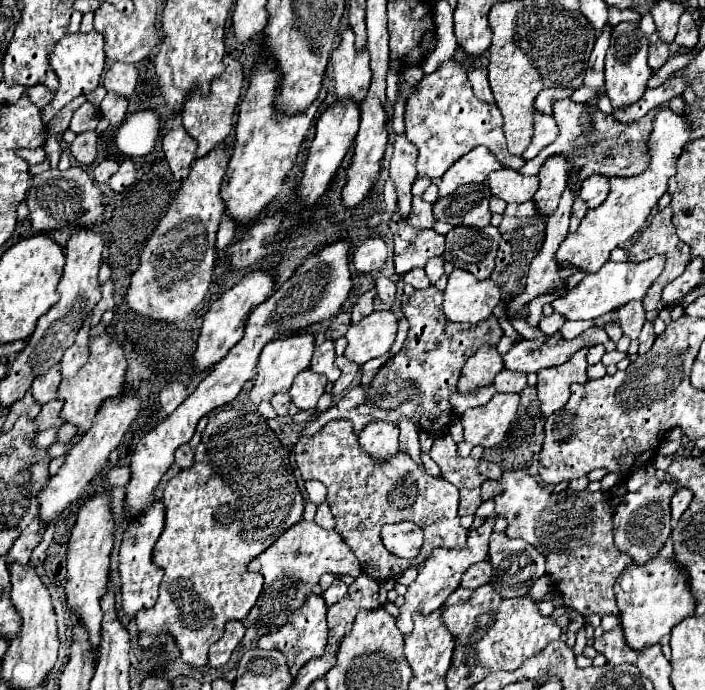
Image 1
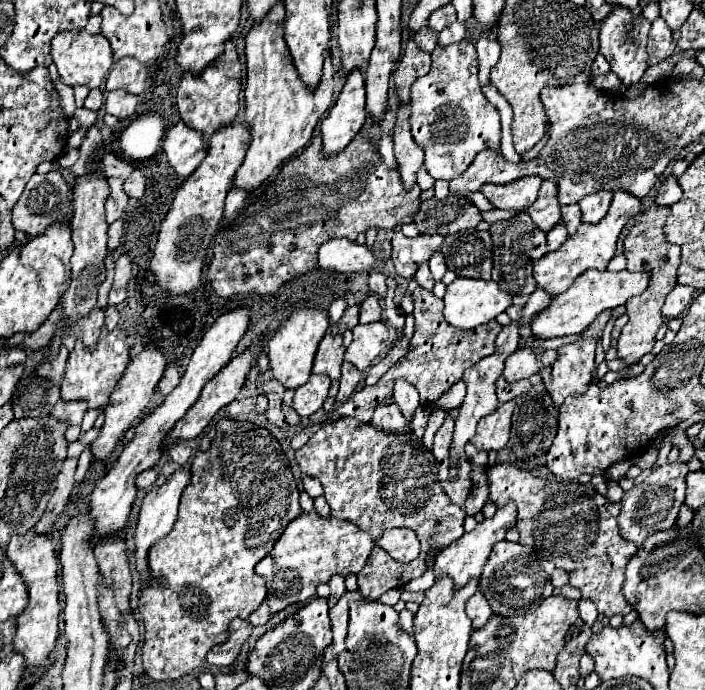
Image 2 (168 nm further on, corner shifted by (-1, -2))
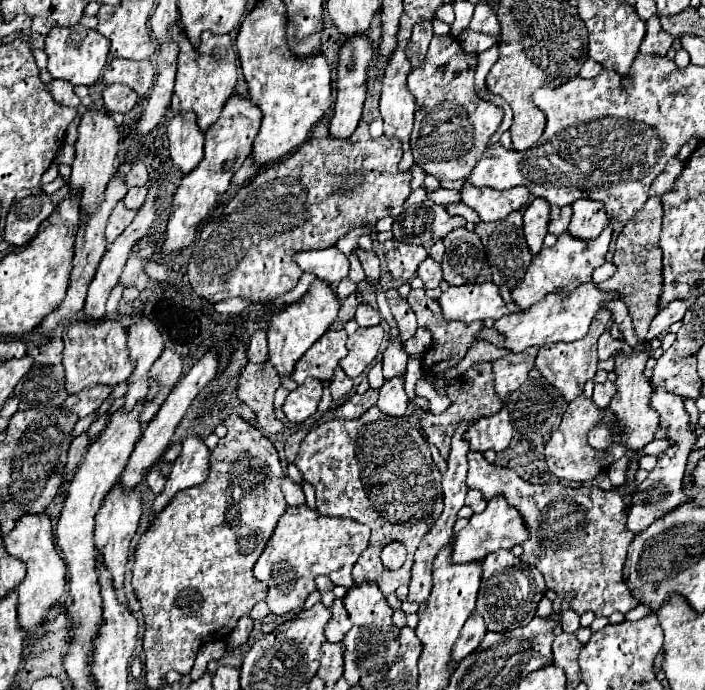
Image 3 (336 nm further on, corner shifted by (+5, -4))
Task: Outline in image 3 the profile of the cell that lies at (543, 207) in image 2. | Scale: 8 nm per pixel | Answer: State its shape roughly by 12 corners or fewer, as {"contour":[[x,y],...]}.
{"contour":[[536,197],[524,211],[524,237],[534,255],[542,249],[550,205]]}

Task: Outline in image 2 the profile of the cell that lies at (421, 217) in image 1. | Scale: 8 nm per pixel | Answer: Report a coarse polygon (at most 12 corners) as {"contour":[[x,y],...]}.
{"contour":[[312,137],[214,235],[218,297],[272,295],[330,239],[412,223],[420,187]]}

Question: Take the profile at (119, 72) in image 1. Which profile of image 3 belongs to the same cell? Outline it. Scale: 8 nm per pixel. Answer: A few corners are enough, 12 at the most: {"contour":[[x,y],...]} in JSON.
{"contour":[[112,59],[104,71],[106,87],[124,83],[140,97],[152,85],[152,61]]}

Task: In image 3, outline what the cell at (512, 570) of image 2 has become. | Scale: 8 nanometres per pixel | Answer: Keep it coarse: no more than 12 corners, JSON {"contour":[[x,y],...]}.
{"contour":[[510,551],[482,559],[476,611],[488,631],[530,623],[542,573]]}

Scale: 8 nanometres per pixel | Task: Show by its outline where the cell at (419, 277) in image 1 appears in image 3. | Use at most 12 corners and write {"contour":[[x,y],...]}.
{"contour":[[428,259],[416,275],[424,281],[424,289],[434,289],[442,281],[440,263]]}

